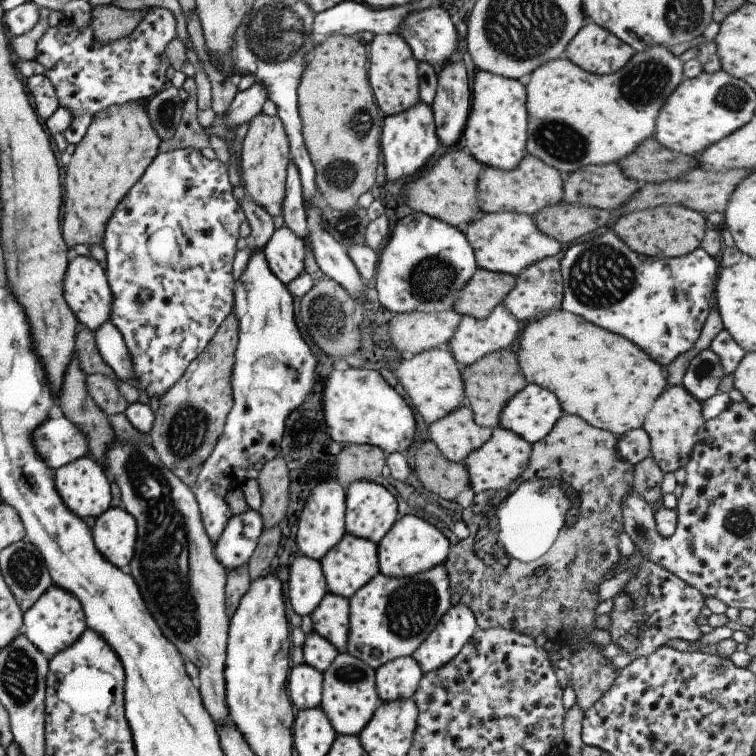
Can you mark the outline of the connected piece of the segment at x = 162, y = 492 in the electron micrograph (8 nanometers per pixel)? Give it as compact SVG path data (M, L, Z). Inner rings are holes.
M116 437L112 439L112 446L106 452L101 462L104 470L113 474L113 483L119 488L121 504L136 522L137 536L133 558L129 561L130 575L132 576L139 594L155 624L159 624L161 634L171 640L177 652L192 662L198 670L197 689L203 706L209 716L219 726L229 722L225 704L223 665L226 653L229 617L224 605L224 584L226 570L215 560L213 544L205 534L200 518L198 506L188 486L185 486L170 470L162 465L156 456L153 446L141 443L119 443Z

